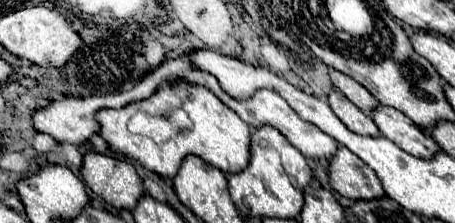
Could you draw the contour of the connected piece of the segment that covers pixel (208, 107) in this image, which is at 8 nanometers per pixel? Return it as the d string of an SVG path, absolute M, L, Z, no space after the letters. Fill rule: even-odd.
M174 79L164 81L156 89L156 93L148 99L130 103L122 109L100 109L96 113L96 121L100 123L100 137L118 153L124 153L130 159L136 159L140 165L144 165L150 171L156 171L162 177L174 177L182 159L186 155L198 155L210 165L218 167L220 171L238 171L238 167L246 167L246 159L250 157L250 127L230 109L226 107L210 89L194 85L186 79ZM170 107L180 107L188 113L192 119L192 127L184 129L176 135L176 139L170 139L162 145L156 145L148 137L132 135L126 129L128 119L136 111L164 111Z

